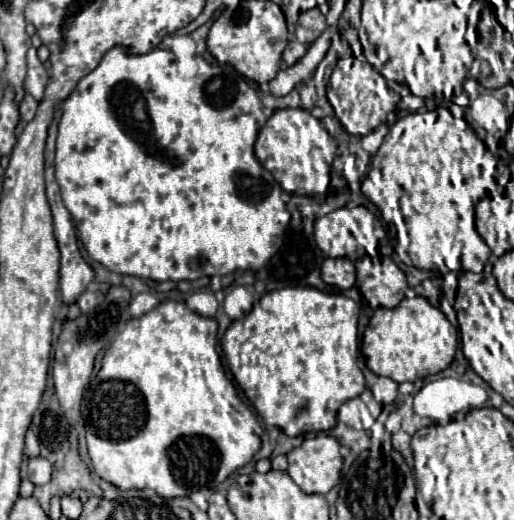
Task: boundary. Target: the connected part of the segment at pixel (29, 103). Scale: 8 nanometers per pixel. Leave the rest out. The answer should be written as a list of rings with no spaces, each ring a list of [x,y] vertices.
[[[27,93],[19,105],[19,113],[21,113],[21,121],[23,123],[29,123],[33,117],[35,117],[35,111],[37,111],[37,101]]]

